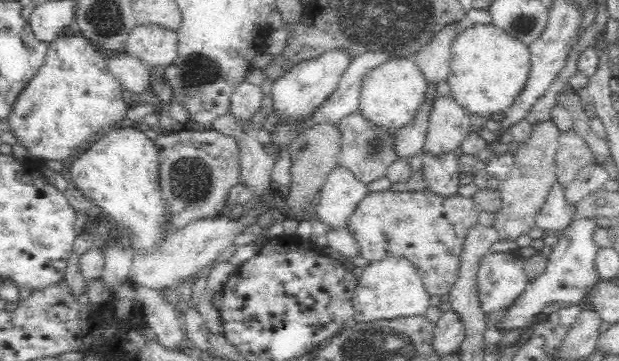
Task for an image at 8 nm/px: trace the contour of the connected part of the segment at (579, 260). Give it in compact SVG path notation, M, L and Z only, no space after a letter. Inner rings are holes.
M580 219L571 221L563 230L563 237L558 239L556 245L552 247L552 252L546 257L546 266L536 279L530 280L526 285L523 295L520 295L508 309L505 317L505 326L509 330L513 328L524 328L534 323L536 317L542 317L541 311L547 305L581 305L583 293L589 285L598 281L593 259L597 253L598 246L593 241L592 234L597 229L593 219Z

